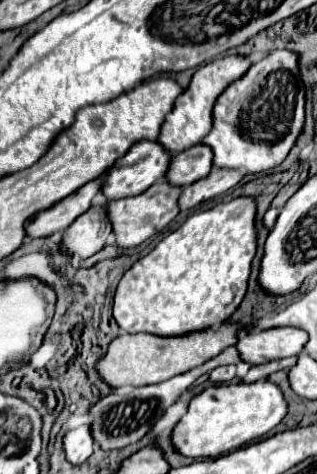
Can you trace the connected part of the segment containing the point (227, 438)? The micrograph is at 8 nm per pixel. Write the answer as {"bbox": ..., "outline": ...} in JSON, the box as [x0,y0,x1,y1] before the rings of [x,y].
{"bbox":[171,380,287,458],"outline":[[[267,380],[253,384],[213,384],[197,394],[171,432],[173,448],[187,458],[217,458],[273,430],[287,414],[281,390]]]}

